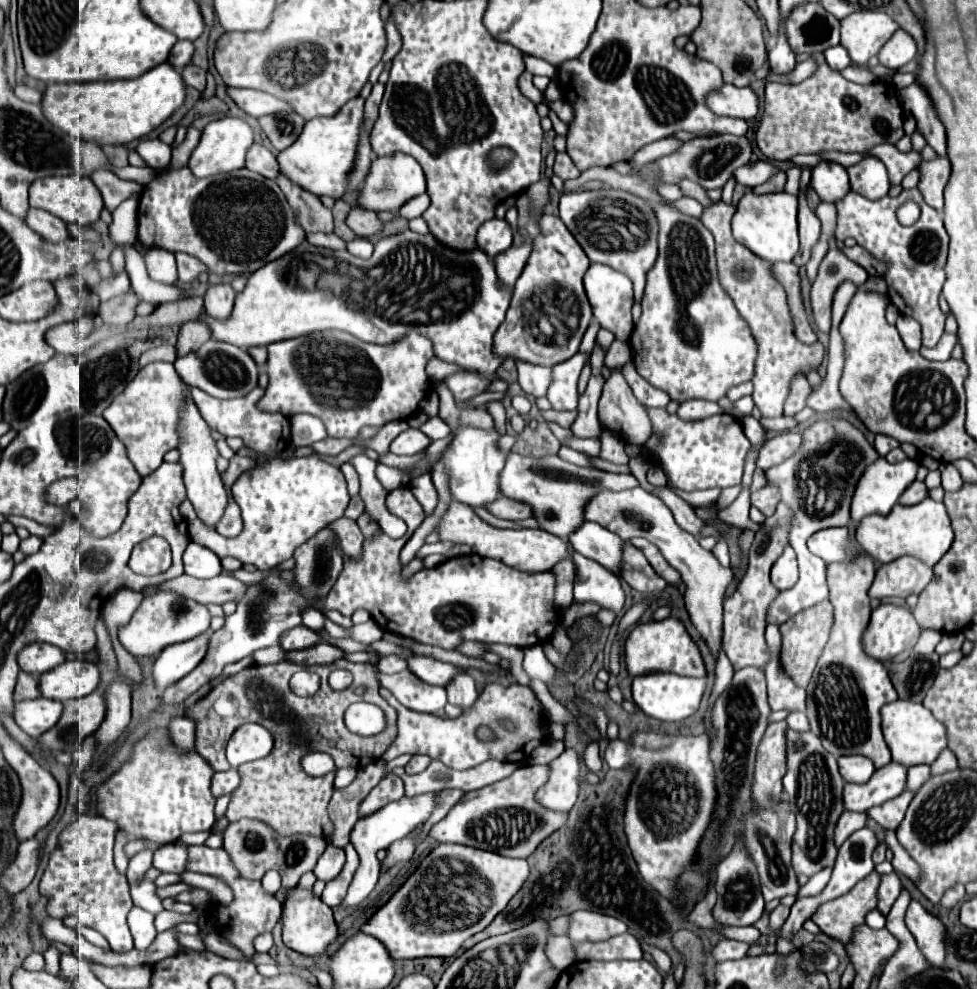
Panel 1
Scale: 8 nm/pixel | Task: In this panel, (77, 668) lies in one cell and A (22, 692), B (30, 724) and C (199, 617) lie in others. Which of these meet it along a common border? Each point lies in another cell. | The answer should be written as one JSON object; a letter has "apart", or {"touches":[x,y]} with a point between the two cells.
{"A":{"touches":[37,687]},"B":{"touches":[51,698]},"C":"apart"}

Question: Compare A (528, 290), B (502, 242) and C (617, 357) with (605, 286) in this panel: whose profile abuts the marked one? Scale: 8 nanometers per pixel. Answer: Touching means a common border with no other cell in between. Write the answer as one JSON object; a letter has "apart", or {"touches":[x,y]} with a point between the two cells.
{"A":{"touches":[586,294]},"B":"apart","C":{"touches":[622,340]}}

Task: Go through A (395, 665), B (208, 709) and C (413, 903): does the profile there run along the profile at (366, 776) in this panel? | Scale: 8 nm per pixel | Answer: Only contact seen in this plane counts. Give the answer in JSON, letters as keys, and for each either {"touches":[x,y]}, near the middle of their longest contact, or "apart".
{"A":"apart","B":{"touches":[328,814]},"C":"apart"}

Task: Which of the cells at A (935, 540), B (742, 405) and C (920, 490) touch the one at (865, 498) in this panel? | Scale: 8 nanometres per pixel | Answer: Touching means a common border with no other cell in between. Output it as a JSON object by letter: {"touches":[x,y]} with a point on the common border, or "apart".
{"A":{"touches":[878,513]},"B":"apart","C":{"touches":[904,490]}}

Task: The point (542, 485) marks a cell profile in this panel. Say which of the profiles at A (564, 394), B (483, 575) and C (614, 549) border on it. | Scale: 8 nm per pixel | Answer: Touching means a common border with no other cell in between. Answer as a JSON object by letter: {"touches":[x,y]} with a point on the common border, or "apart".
{"A":"apart","B":"apart","C":{"touches":[575,529]}}

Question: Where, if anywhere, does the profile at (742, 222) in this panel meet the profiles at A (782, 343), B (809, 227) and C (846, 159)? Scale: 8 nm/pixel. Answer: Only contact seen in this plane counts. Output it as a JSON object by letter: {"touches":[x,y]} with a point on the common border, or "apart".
{"A":{"touches":[743,244]},"B":{"touches":[797,228]},"C":"apart"}

